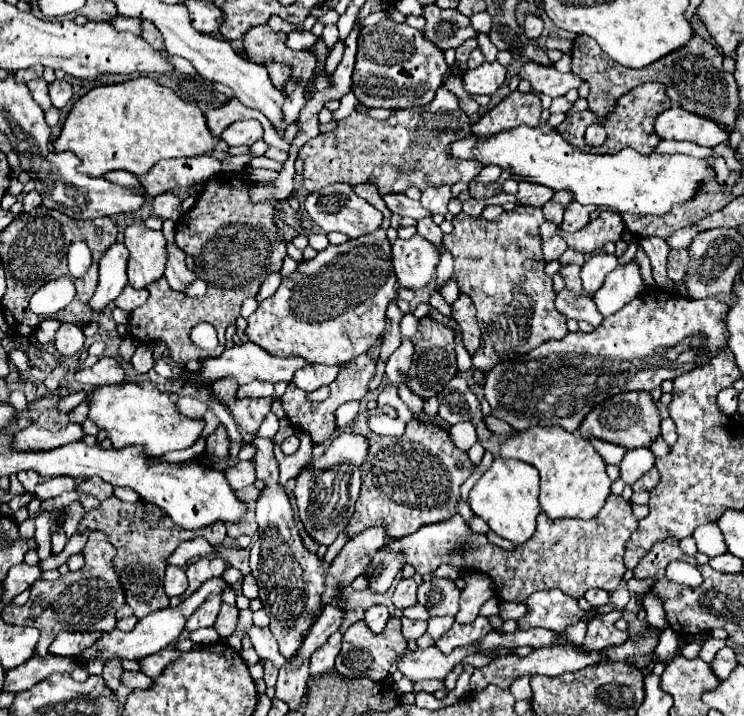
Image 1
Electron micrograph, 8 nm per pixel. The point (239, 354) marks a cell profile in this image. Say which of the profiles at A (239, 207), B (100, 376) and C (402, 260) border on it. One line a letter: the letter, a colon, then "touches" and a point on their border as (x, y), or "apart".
A: touches (216, 356)
B: apart
C: apart

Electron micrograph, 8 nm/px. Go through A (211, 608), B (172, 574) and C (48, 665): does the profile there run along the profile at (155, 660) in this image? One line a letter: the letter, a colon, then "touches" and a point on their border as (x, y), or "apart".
A: apart
B: apart
C: apart

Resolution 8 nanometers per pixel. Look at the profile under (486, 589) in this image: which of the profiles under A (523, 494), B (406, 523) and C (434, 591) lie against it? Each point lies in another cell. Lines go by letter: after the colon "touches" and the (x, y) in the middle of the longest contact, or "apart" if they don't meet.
A: apart
B: apart
C: touches (458, 604)

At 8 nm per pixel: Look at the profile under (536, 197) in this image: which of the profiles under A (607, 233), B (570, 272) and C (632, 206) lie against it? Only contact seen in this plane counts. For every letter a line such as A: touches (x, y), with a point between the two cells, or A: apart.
A: apart
B: apart
C: touches (538, 183)

